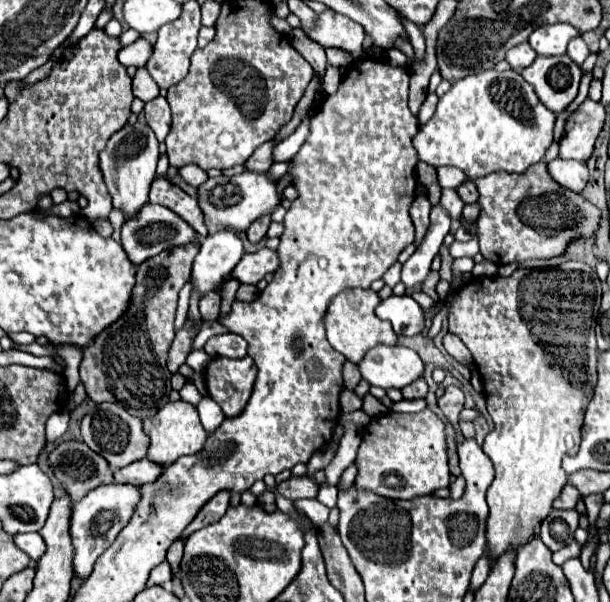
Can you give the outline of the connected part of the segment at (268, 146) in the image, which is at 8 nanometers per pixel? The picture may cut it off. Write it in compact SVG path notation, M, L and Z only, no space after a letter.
M265 143L261 145L251 157L249 161L245 161L245 169L247 171L267 171L271 167L271 151L273 151L273 143Z

